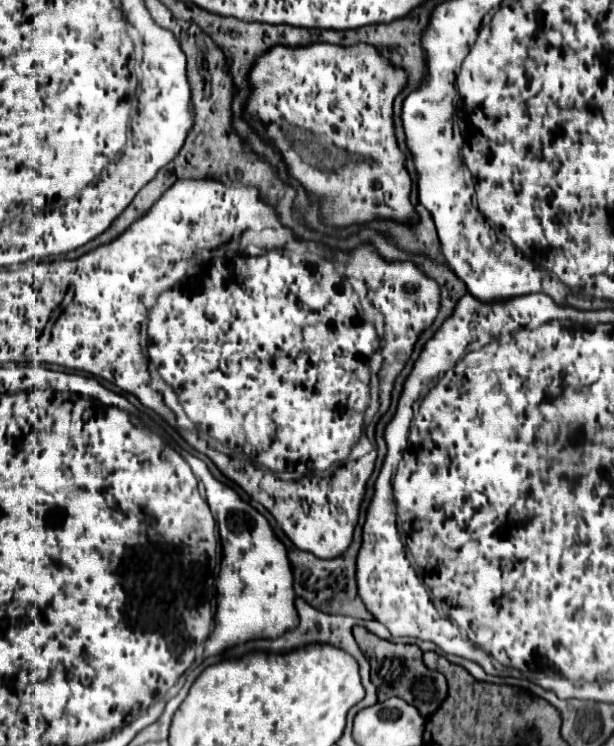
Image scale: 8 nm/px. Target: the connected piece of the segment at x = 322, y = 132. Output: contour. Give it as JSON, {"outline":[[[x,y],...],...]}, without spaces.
{"outline":[[[312,44],[312,48],[272,48],[272,52],[268,52],[266,56],[260,56],[260,60],[256,60],[256,68],[252,68],[252,76],[250,76],[250,84],[252,84],[252,96],[248,100],[248,108],[246,108],[246,116],[250,120],[260,120],[262,124],[266,124],[266,136],[276,144],[276,148],[282,152],[290,174],[312,194],[316,194],[318,198],[322,198],[322,214],[324,214],[324,222],[332,224],[332,226],[348,226],[354,222],[368,222],[372,218],[394,218],[400,222],[414,222],[416,220],[416,212],[410,204],[410,176],[404,168],[404,154],[398,150],[396,138],[394,138],[394,124],[392,124],[392,102],[396,98],[396,94],[404,88],[404,72],[392,72],[392,68],[388,68],[388,64],[384,64],[384,60],[380,60],[380,56],[376,56],[376,52],[372,52],[372,48],[364,48],[364,44],[358,44],[356,48],[336,48],[334,44]]]}

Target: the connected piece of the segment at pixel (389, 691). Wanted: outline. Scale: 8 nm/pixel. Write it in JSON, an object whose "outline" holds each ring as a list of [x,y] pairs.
{"outline":[[[354,626],[354,638],[356,638],[360,650],[364,652],[364,656],[368,656],[368,660],[370,660],[372,682],[378,688],[380,700],[398,696],[398,698],[406,700],[408,704],[416,706],[424,718],[434,714],[440,708],[440,704],[446,700],[448,682],[446,682],[444,674],[440,674],[436,670],[428,670],[428,666],[422,660],[422,650],[416,644],[394,644],[390,640],[378,638],[376,634],[368,632],[362,626]]]}

